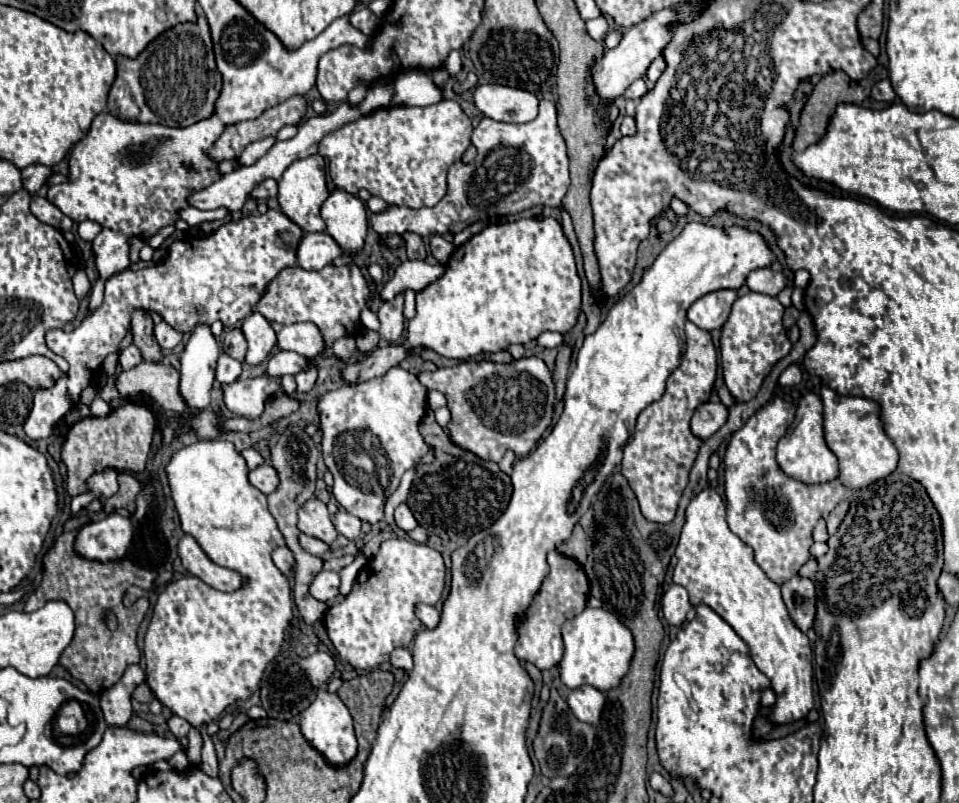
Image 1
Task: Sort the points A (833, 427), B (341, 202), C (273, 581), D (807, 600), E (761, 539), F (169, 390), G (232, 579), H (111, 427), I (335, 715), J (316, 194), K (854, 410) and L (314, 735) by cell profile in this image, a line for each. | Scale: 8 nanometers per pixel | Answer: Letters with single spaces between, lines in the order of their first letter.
A K
B
C
D
E
F
G
H
I L
J

